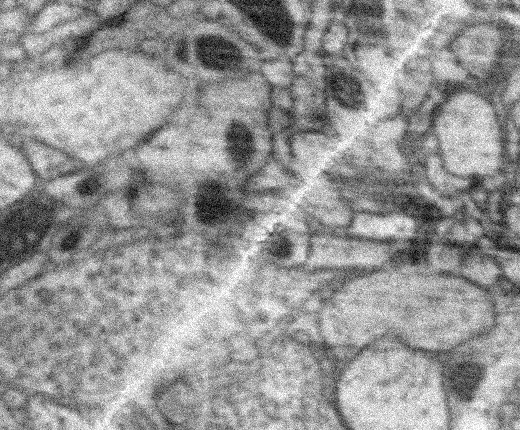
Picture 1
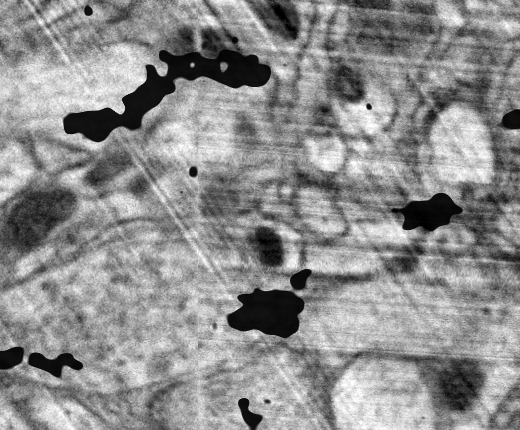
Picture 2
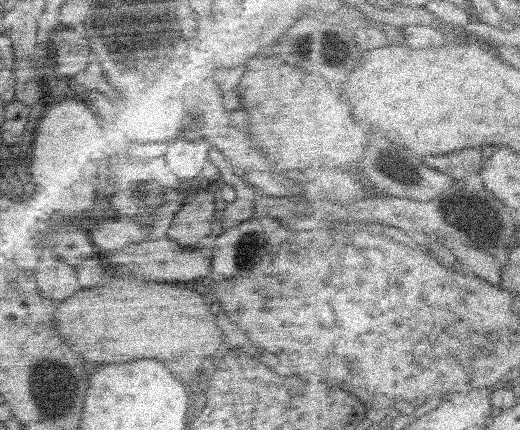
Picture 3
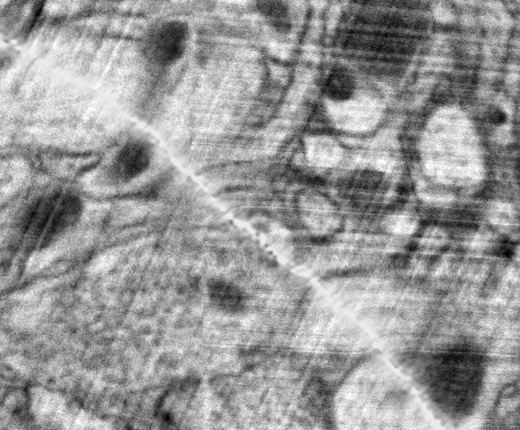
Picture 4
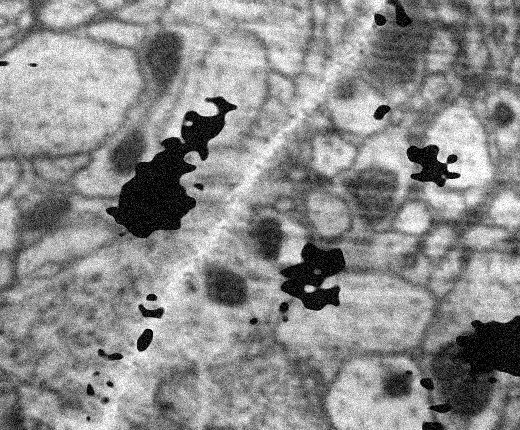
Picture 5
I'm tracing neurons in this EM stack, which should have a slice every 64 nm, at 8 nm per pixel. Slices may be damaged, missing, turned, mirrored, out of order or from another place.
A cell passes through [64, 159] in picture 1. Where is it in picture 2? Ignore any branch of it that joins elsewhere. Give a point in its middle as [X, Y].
[52, 157]

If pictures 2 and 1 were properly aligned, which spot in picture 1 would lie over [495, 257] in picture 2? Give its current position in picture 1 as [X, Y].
[501, 249]

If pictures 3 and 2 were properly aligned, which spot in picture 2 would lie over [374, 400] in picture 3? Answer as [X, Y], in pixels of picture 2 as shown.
[140, 395]

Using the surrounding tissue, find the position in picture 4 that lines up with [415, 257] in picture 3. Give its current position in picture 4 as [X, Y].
[104, 256]

